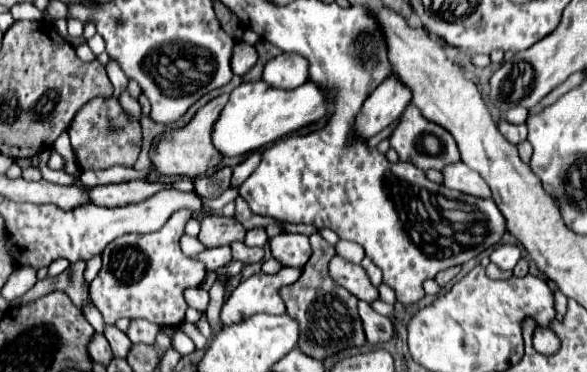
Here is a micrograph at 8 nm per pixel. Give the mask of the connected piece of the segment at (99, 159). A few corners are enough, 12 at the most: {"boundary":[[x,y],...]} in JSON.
{"boundary":[[113,97],[75,115],[69,137],[81,171],[133,167],[141,125]]}

